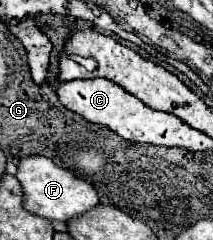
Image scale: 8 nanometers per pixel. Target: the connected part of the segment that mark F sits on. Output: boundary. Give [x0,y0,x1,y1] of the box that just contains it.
[17,156,99,220]

